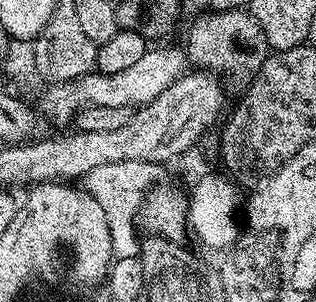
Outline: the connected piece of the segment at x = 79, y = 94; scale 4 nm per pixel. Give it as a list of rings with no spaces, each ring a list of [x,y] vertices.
[[[163,47],[148,48],[145,55],[141,55],[141,60],[132,63],[125,71],[116,73],[101,73],[92,71],[81,75],[77,79],[67,81],[64,85],[52,85],[43,97],[43,113],[51,121],[63,125],[74,122],[76,113],[87,108],[88,105],[97,107],[138,107],[147,105],[157,95],[184,76],[188,68],[189,61],[184,50],[179,49],[159,49]]]

